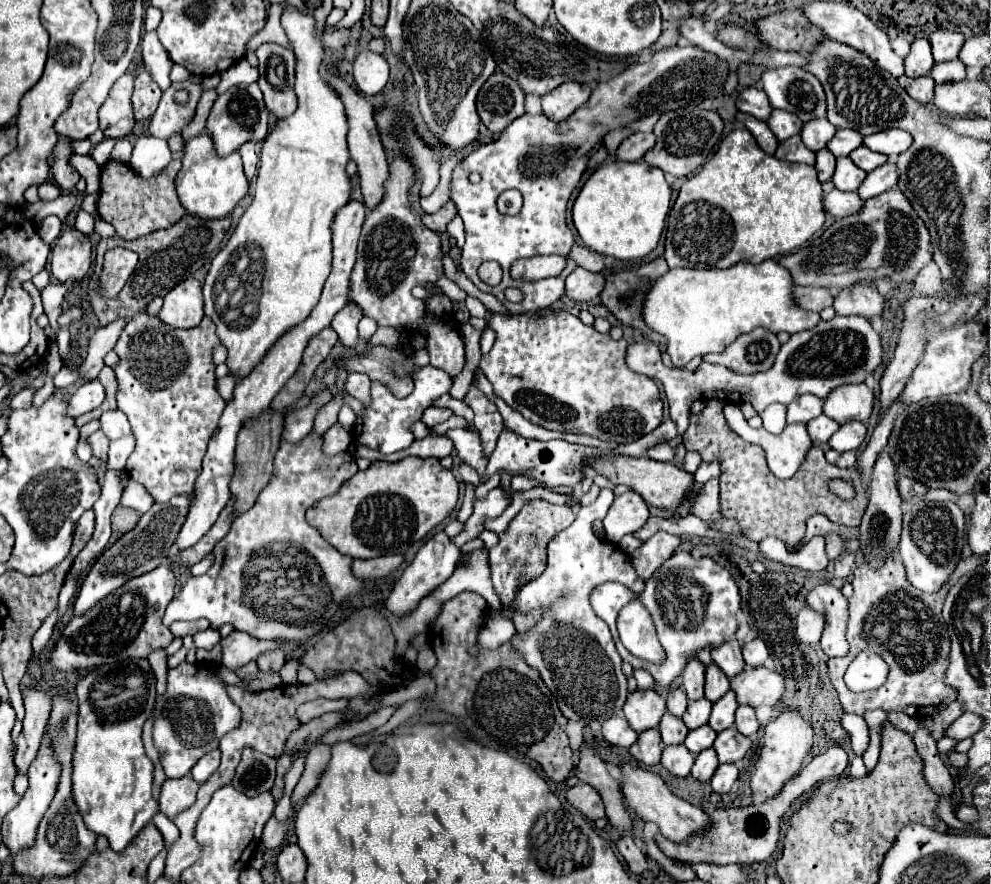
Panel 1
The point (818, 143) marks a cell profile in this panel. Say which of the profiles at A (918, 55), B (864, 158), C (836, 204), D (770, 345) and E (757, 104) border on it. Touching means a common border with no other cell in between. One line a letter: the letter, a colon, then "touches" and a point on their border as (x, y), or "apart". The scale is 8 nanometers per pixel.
A: apart
B: apart
C: apart
D: apart
E: apart

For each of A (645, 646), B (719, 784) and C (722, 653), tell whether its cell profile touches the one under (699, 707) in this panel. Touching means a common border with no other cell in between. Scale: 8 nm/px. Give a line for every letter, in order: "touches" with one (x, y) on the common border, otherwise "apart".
A: apart
B: apart
C: apart

